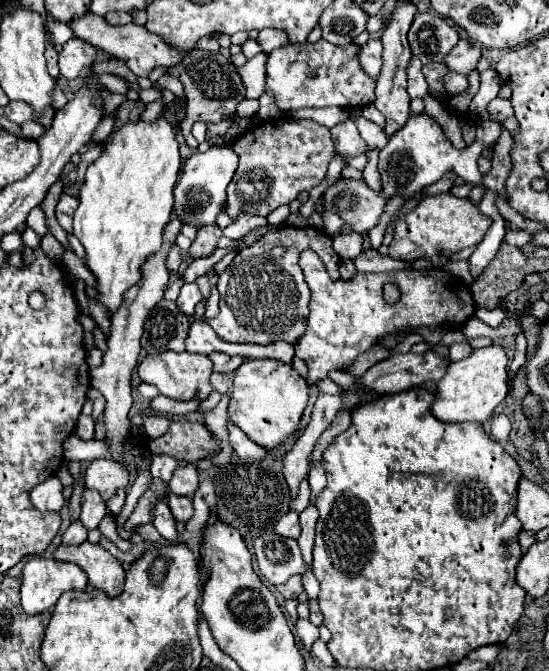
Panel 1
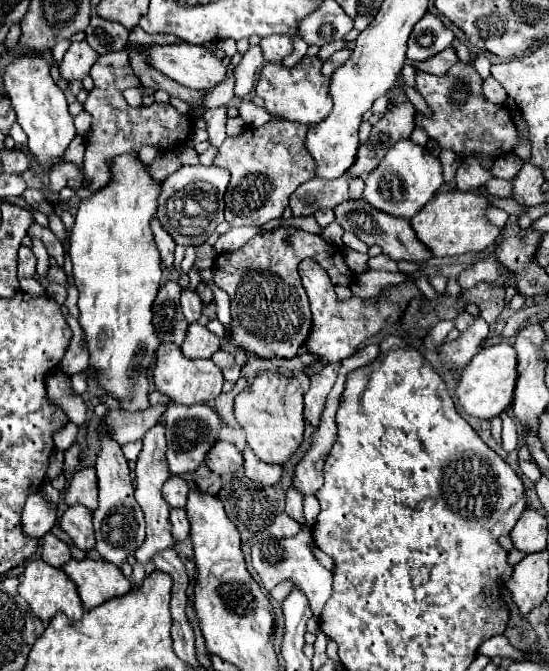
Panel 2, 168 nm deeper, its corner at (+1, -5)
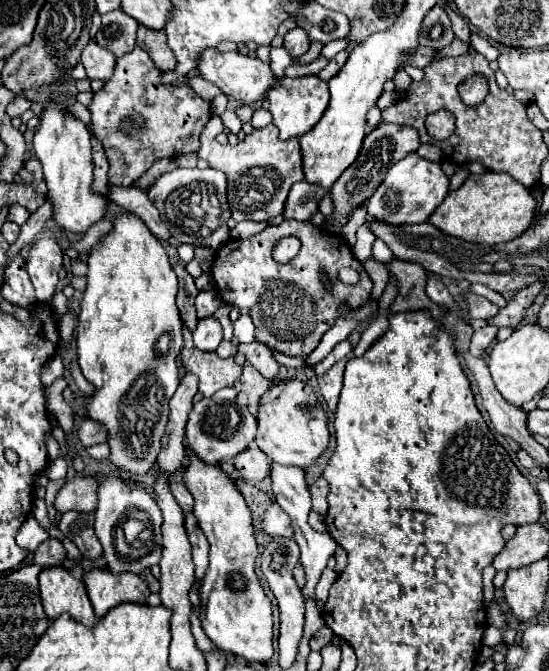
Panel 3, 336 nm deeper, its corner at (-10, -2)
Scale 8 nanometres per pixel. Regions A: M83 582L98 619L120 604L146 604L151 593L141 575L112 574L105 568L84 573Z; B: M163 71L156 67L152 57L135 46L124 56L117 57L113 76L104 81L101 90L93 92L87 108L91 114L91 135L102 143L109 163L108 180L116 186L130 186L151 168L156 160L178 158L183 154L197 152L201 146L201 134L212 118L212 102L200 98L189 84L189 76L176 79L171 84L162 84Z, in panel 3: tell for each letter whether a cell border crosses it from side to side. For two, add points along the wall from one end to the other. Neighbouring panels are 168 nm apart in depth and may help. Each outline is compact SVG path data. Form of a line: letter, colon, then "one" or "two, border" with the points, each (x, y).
A: one
B: one

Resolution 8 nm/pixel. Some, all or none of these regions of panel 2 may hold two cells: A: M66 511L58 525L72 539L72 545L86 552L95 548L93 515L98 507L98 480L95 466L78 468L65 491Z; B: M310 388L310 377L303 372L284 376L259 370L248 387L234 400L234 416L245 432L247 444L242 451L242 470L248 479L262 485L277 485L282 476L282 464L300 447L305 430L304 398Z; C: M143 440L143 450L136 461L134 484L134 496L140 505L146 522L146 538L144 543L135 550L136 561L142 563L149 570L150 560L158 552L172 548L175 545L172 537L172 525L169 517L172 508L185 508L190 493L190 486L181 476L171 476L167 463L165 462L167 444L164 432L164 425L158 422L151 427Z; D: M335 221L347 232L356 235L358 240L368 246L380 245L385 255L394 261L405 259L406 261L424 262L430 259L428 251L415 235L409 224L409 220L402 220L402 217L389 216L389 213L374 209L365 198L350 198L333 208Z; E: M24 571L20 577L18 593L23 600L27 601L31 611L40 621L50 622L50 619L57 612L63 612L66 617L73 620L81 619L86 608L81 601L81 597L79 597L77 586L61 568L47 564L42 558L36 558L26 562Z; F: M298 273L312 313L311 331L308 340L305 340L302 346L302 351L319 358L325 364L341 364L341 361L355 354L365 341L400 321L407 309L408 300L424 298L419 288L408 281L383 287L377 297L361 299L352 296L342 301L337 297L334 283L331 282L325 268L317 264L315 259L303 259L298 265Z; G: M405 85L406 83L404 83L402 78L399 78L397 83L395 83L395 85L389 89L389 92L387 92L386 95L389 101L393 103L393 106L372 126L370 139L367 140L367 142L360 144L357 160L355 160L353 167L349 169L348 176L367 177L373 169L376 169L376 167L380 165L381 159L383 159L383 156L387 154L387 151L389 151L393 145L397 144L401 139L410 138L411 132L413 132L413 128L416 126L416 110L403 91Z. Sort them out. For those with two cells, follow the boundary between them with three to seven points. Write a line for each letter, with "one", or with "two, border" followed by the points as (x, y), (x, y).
A: two, border (67, 506), (80, 503), (93, 512)
B: two, border (248, 445), (257, 456), (266, 462), (281, 465)
C: two, border (170, 475), (162, 484), (161, 496), (172, 507)
D: one
E: one
F: one
G: one

